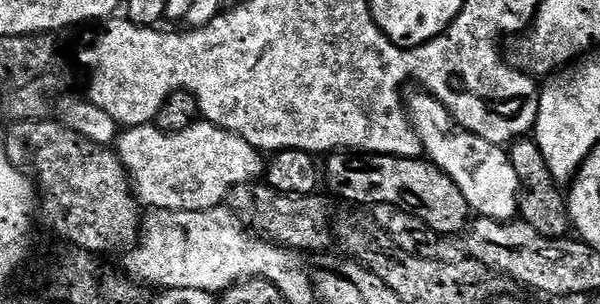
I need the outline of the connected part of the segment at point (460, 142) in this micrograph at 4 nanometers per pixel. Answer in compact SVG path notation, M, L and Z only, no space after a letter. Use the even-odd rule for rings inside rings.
M428 92L407 99L407 114L411 129L421 140L423 153L434 165L460 188L470 209L479 217L496 219L498 222L513 221L518 214L518 196L521 190L519 177L512 167L509 153L500 146L461 128L450 128L451 116Z

